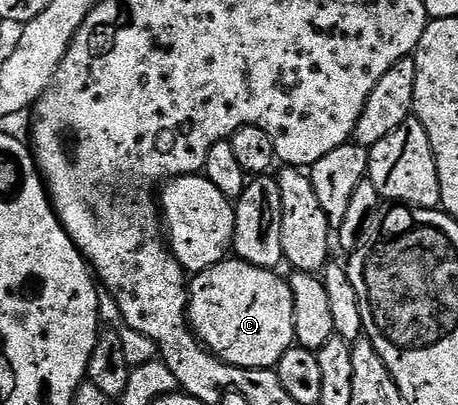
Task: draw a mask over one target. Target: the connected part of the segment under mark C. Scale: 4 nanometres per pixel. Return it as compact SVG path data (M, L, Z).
M227 259L216 263L212 267L208 267L202 273L193 274L192 280L189 282L190 290L190 308L188 310L188 320L190 328L195 337L210 350L211 353L221 361L226 361L229 365L234 365L238 369L274 369L280 363L280 359L289 349L295 348L294 340L294 304L292 303L292 287L289 280L285 276L281 277L281 272L273 269L265 269L264 267L256 267L247 261L237 259Z

